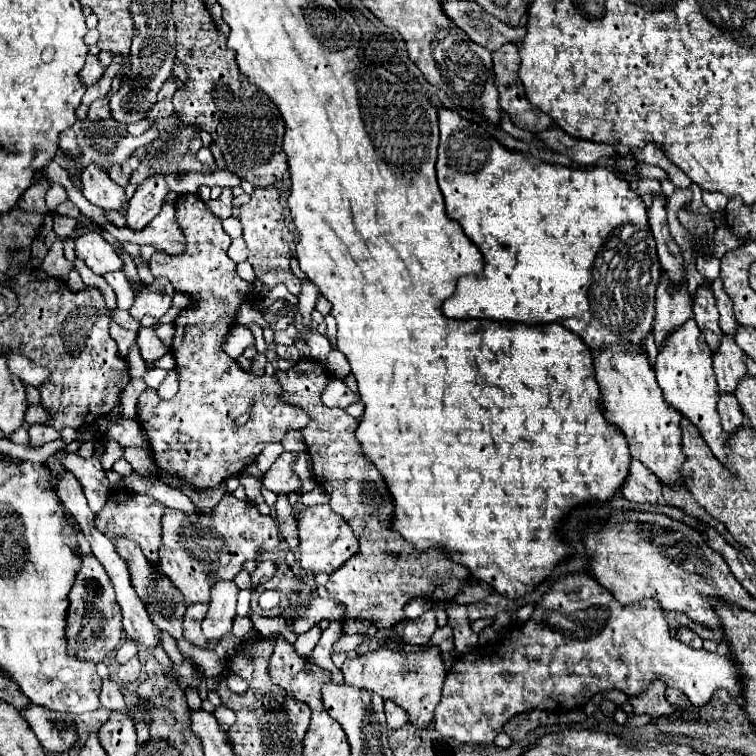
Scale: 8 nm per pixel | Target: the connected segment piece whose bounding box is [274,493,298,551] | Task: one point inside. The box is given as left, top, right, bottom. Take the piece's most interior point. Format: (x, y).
(284, 511)

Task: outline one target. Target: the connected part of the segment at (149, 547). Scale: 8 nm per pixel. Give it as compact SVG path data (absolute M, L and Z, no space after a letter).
M112 493L112 499L108 501L108 505L96 515L96 527L106 537L110 537L110 541L114 541L118 535L124 535L124 537L130 537L132 541L138 541L138 545L142 547L142 553L154 565L158 565L158 547L162 543L162 539L160 539L162 529L160 529L158 517L162 517L162 509L164 509L164 505L160 501L148 499L144 495L130 495L128 499L124 499L122 495Z

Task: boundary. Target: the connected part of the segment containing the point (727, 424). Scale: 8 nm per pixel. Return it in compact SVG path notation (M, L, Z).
M720 393L720 399L718 399L718 413L720 413L720 419L722 419L722 427L724 427L724 433L734 433L736 429L742 427L744 423L744 413L738 405L738 399L734 393Z

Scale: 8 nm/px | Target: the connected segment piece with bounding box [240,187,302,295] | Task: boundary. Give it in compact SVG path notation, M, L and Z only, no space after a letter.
M254 189L250 201L242 205L240 219L244 225L244 241L248 245L248 261L256 271L256 277L266 285L274 287L278 283L284 283L292 295L300 293L302 281L292 273L290 269L290 259L292 259L292 233L284 223L282 215L282 205L278 201L278 189Z

